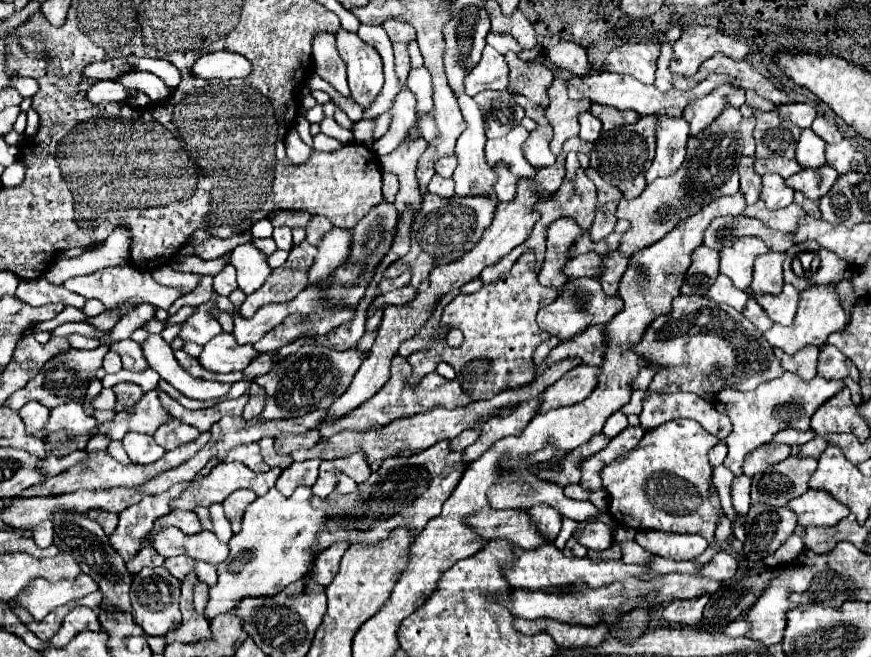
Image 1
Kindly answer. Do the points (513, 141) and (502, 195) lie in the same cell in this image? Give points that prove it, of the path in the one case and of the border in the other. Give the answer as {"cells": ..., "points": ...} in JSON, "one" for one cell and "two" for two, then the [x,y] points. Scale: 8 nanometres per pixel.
{"cells":"two","points":[[494,167],[499,161],[502,161],[505,165],[507,165],[509,171],[513,173],[515,177],[518,178]]}

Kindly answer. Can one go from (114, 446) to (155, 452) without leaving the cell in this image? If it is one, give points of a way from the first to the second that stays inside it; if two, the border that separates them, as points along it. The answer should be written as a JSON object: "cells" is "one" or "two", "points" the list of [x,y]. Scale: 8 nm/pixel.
{"cells":"two","points":[[122,440],[123,447],[125,448],[125,451],[127,452],[129,459],[131,459],[132,464]]}

